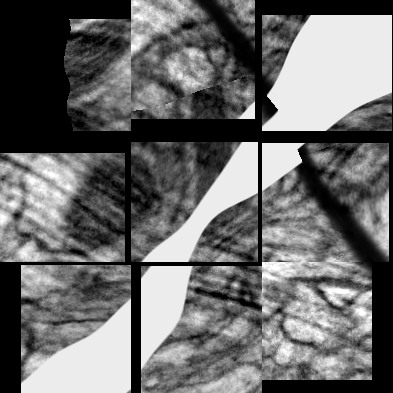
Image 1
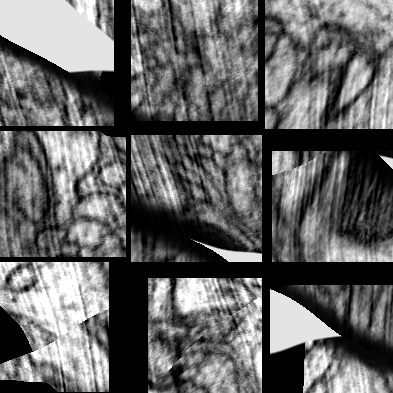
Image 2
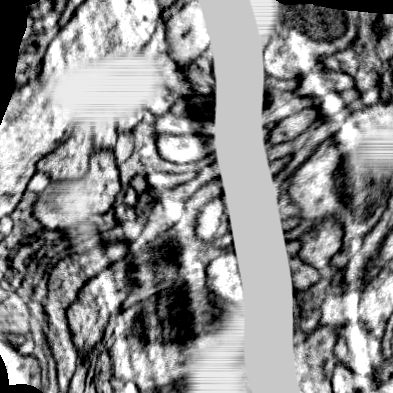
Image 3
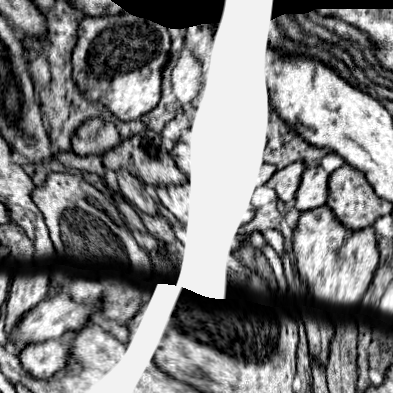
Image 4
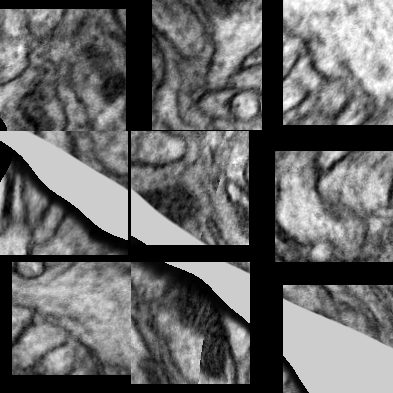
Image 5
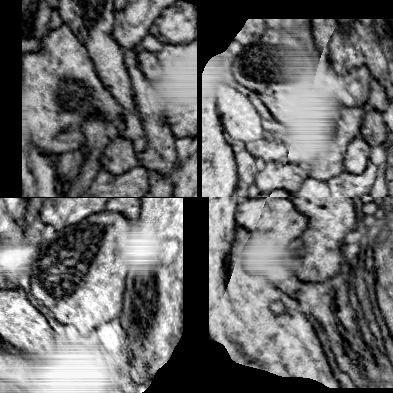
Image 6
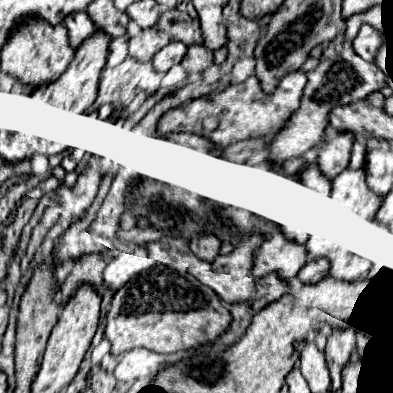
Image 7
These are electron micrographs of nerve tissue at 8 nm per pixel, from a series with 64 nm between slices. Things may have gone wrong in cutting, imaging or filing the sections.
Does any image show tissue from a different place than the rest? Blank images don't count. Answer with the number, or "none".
none

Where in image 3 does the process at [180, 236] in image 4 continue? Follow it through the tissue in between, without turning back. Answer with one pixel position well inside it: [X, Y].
[160, 180]

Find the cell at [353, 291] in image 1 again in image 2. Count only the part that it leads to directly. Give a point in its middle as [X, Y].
[358, 71]

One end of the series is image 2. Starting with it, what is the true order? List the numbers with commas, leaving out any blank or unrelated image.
2, 1, 5, 7, 6, 3, 4

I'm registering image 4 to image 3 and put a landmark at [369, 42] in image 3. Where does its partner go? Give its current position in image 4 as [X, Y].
[64, 77]

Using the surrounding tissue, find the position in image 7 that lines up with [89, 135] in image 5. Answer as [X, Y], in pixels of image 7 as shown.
[274, 112]

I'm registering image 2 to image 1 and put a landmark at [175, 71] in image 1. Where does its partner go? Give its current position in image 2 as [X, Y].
[297, 184]

